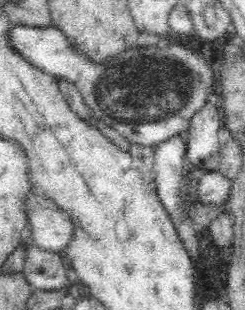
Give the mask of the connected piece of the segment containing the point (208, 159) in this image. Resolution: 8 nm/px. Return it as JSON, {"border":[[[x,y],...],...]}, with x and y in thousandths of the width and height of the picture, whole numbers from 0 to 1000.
{"border":[[[841,332],[784,377],[767,429],[759,519],[824,552],[882,552],[902,526],[898,368],[890,345]]]}

